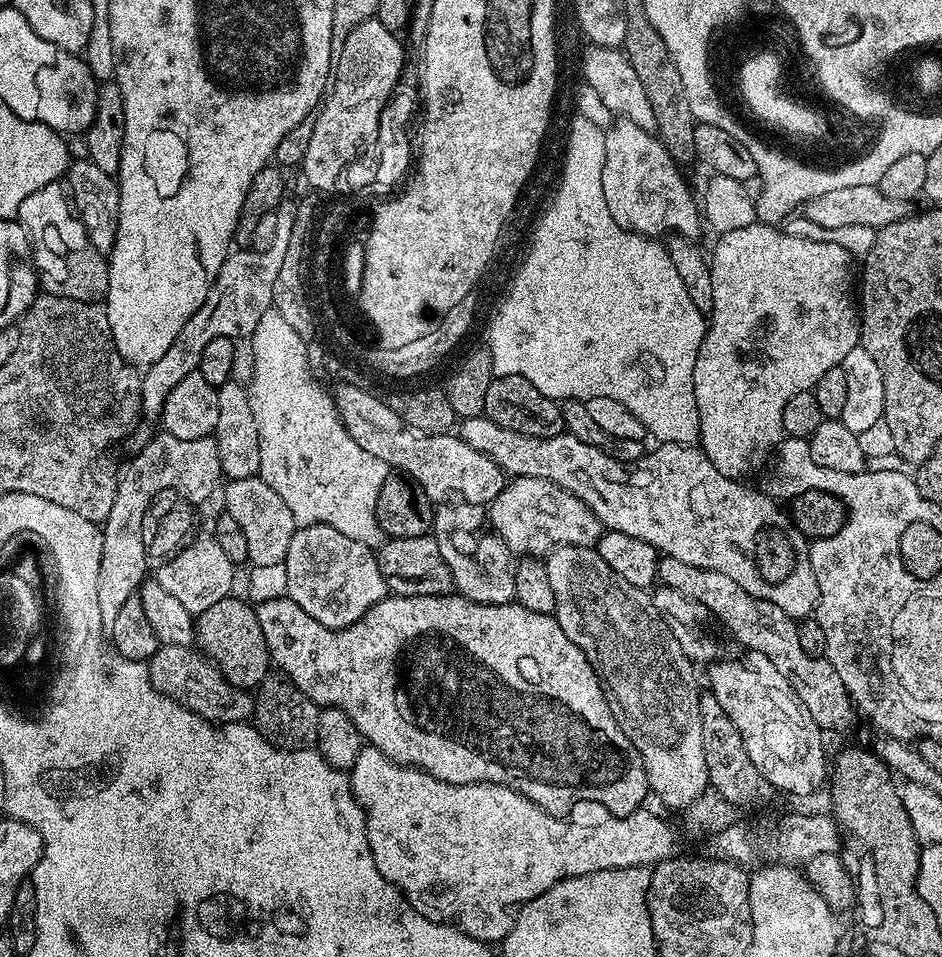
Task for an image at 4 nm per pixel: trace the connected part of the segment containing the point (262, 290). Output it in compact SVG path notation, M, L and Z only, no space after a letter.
M285 198L274 213L276 229L272 234L272 245L262 252L233 251L224 259L222 270L218 270L212 288L206 294L206 302L188 319L186 326L178 330L178 338L170 342L170 350L158 358L158 362L147 365L143 369L140 382L140 411L145 417L159 417L164 408L166 398L170 398L170 390L186 378L186 374L197 371L200 367L200 355L203 348L214 338L251 337L254 326L258 326L262 314L272 307L271 295L278 270L288 248L293 247L292 231L298 228L296 221L297 201Z

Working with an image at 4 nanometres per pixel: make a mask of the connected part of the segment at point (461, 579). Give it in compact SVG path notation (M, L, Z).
M448 502L437 507L432 532L446 562L455 591L479 604L510 604L516 598L516 564L514 554L502 538L486 530L486 512L479 504Z

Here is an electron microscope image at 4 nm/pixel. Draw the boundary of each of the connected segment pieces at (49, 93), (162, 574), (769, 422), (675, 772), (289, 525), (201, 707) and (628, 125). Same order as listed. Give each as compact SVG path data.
M57 50L50 62L38 71L39 104L35 120L50 126L61 134L87 133L96 113L96 89L98 81L79 55Z
M215 535L198 536L185 544L174 559L159 565L154 572L154 579L160 583L162 590L166 590L177 602L182 602L182 606L186 606L186 610L193 614L210 610L210 606L222 602L234 592L232 589L234 565L230 558L226 558L222 546L218 546Z
M757 222L742 230L730 230L719 237L720 240L710 252L710 282L714 286L714 306L706 320L704 341L698 350L698 358L694 362L694 402L698 406L700 419L699 447L708 455L710 462L722 474L731 480L743 481L744 476L751 474L755 468L763 469L776 451L776 445L784 436L782 426L782 410L786 410L786 402L794 398L794 394L811 392L815 389L818 378L826 374L826 370L843 365L846 354L858 347L860 342L860 317L858 304L854 299L854 276L852 280L852 264L854 258L842 246L834 242L814 242L808 238L794 238L786 234L783 227L773 226L768 222Z
M556 546L544 560L546 574L550 574L550 587L556 599L555 618L558 626L586 654L596 666L600 682L615 707L624 711L623 723L628 737L640 751L646 766L648 786L653 797L657 796L668 808L691 809L709 791L706 750L702 746L702 718L699 716L701 689L696 689L696 672L693 661L688 659L676 641L667 620L654 606L651 595L638 586L630 586L600 557L595 547L573 548Z
M259 475L250 478L228 480L223 485L226 515L234 518L238 526L242 526L242 534L246 534L247 563L258 568L275 569L283 565L286 550L290 550L290 538L294 538L298 527L294 514L290 514L290 506L270 490L270 486Z
M161 644L160 649L147 661L148 681L174 702L183 708L189 708L204 720L214 724L242 724L253 715L254 696L249 689L234 686L216 665L195 647L170 646Z
M620 118L605 131L604 141L604 188L616 219L631 225L640 236L664 238L675 234L680 238L696 238L700 224L702 228L701 205L697 197L696 200L692 197L692 192L680 173L683 171L664 149L663 140L634 126L634 122Z

